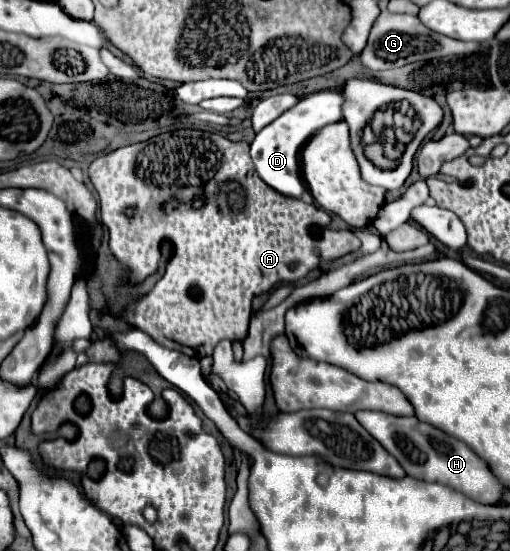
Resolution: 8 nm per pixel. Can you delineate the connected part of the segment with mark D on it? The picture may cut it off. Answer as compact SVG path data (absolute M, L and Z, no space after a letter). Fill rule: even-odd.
M319 91L319 93L307 95L295 107L291 107L281 117L277 117L267 127L263 127L251 143L251 159L255 163L259 177L287 197L301 197L301 193L305 191L301 169L299 169L301 147L315 129L343 119L343 103L345 101L341 91Z

